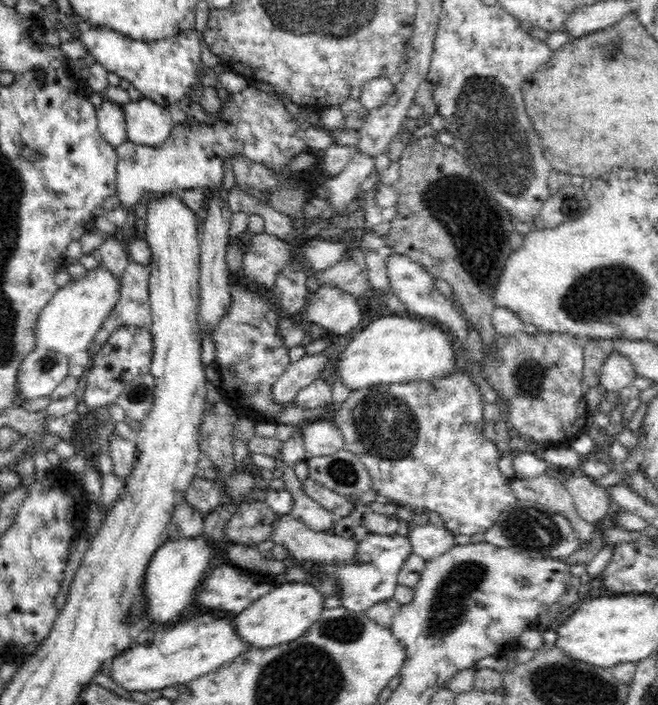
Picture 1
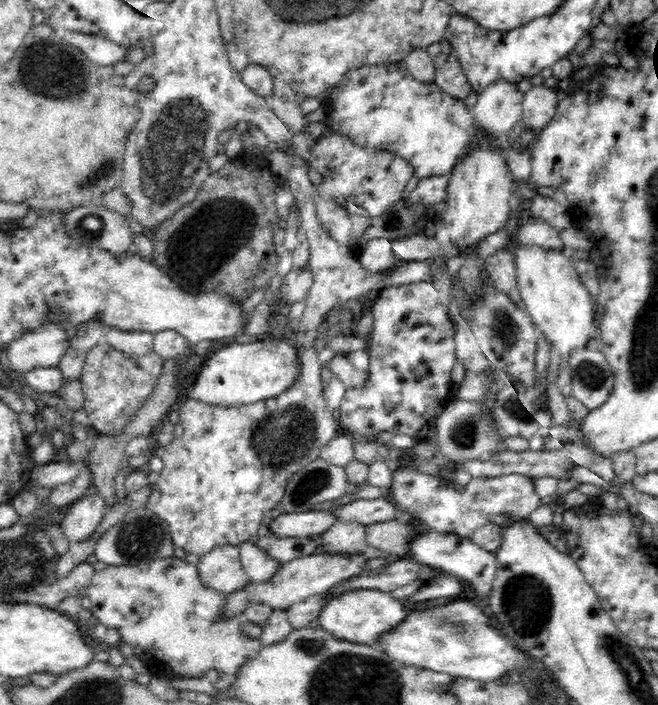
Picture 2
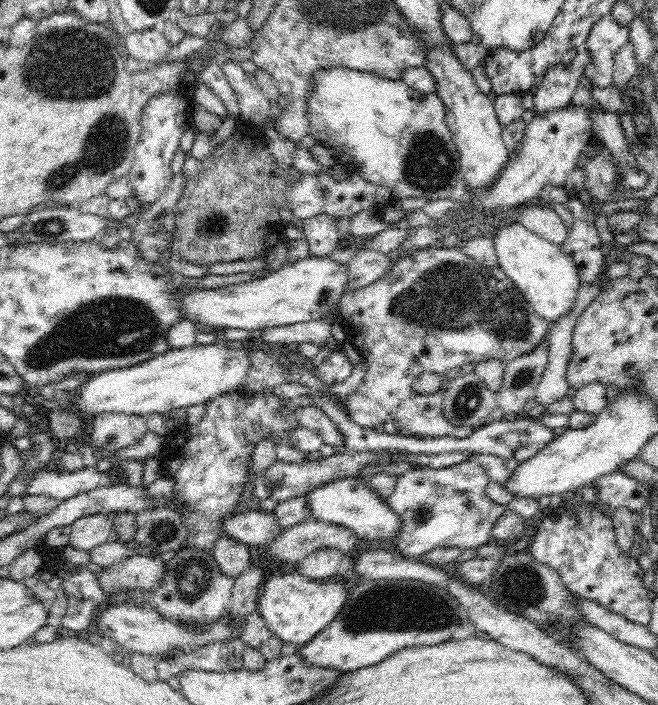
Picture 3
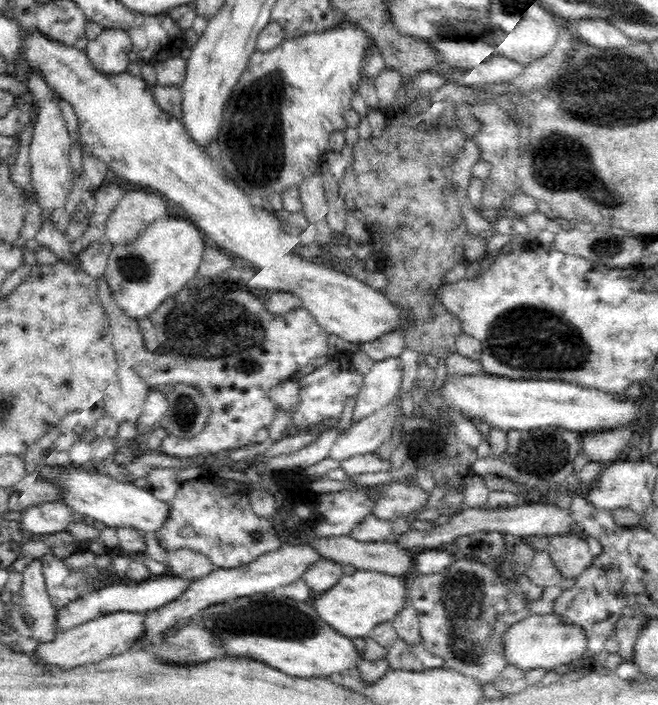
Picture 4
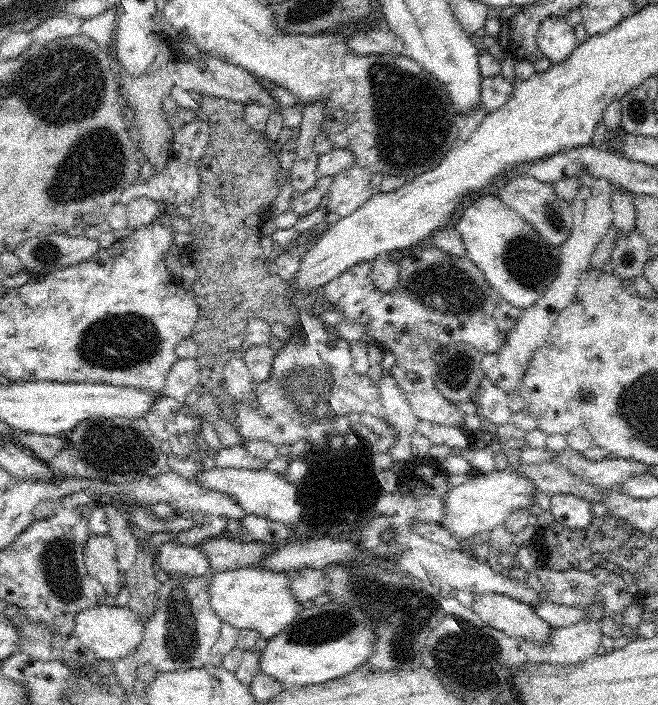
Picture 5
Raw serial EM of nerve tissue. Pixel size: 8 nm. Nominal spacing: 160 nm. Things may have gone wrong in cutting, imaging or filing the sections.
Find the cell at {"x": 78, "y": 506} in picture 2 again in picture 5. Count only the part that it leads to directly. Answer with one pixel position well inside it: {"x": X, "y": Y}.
{"x": 101, "y": 559}

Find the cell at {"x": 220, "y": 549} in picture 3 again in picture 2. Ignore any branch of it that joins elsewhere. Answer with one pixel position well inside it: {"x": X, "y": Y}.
{"x": 258, "y": 566}

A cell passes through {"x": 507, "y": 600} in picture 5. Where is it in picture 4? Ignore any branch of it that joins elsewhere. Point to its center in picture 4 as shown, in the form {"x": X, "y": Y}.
{"x": 119, "y": 632}

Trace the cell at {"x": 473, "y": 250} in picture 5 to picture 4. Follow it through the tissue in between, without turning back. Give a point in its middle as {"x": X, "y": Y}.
{"x": 142, "y": 274}

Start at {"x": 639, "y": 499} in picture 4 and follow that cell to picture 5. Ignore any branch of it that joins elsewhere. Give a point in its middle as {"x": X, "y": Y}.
{"x": 9, "y": 456}

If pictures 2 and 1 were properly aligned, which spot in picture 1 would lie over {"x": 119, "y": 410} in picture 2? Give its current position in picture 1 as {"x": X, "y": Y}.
{"x": 553, "y": 407}

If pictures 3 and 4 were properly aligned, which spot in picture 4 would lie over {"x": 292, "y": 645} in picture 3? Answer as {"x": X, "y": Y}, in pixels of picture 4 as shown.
{"x": 342, "y": 638}

